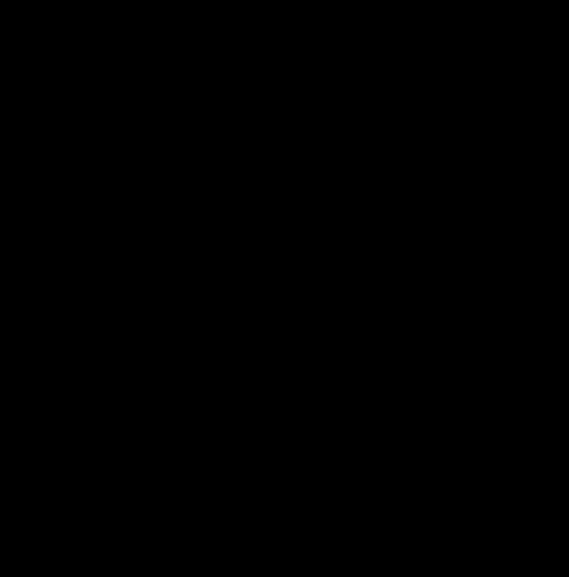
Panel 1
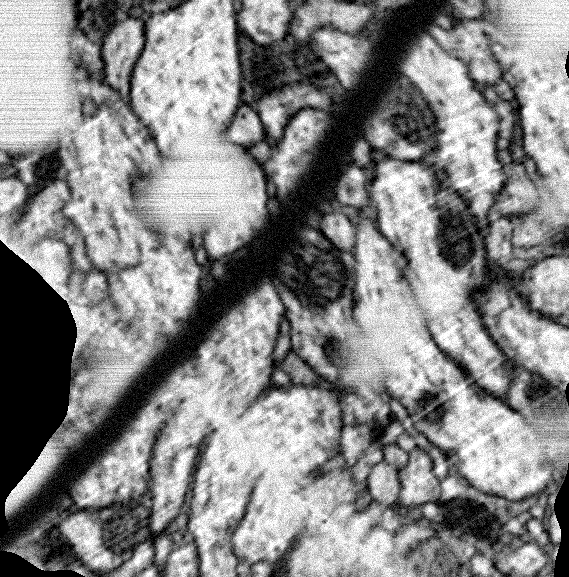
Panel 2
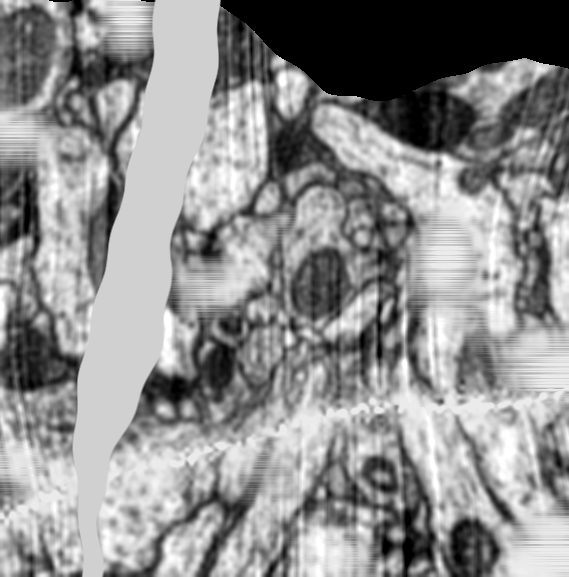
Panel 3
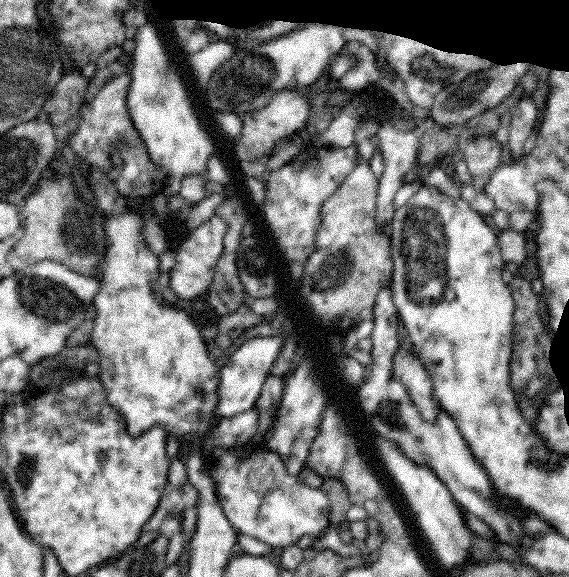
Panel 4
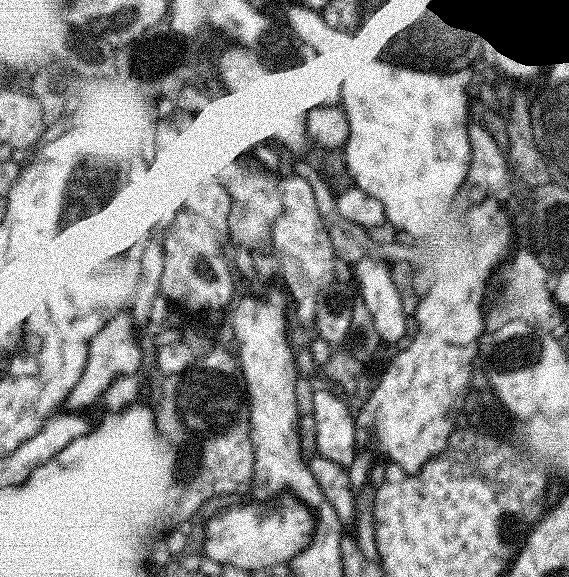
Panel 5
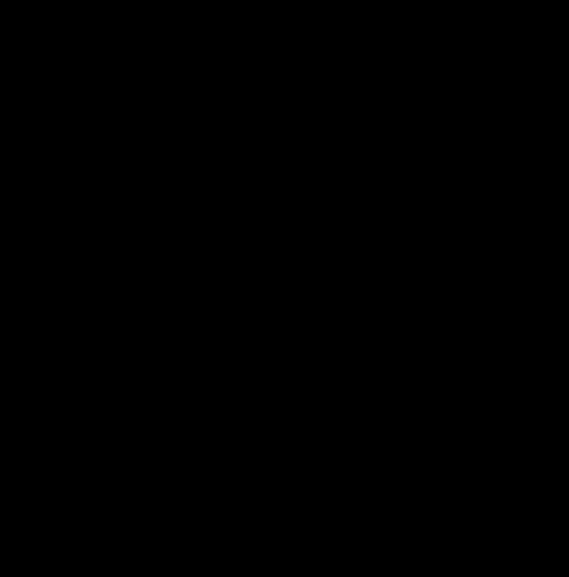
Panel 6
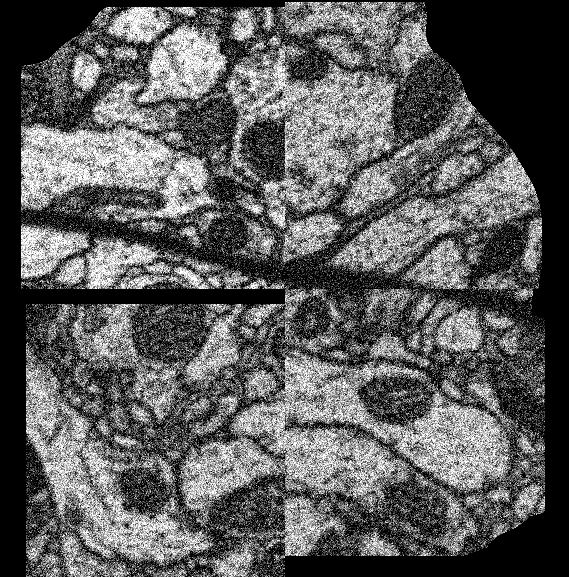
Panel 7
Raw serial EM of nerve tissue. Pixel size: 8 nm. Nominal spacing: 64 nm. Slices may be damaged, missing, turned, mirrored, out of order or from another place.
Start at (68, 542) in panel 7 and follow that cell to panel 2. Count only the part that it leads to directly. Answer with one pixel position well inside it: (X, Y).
(469, 46)

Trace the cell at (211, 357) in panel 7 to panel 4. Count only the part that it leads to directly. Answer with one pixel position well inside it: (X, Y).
(350, 263)

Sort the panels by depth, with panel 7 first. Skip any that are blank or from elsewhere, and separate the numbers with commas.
7, 3, 2, 5, 4

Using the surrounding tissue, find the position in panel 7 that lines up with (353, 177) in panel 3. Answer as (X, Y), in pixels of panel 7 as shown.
(67, 379)

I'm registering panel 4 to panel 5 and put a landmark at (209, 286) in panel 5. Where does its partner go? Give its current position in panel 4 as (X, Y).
(317, 295)

